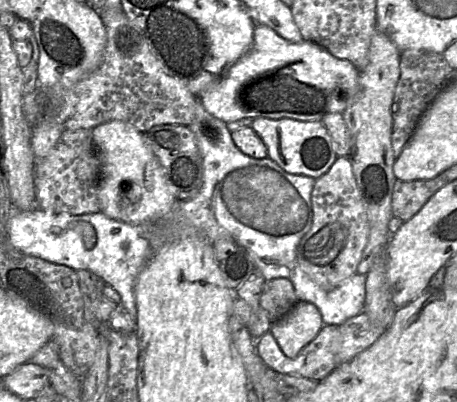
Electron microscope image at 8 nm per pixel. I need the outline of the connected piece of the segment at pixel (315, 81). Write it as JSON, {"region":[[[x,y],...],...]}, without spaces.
{"region":[[[256,24],[250,50],[234,63],[216,84],[197,98],[209,114],[225,123],[243,118],[288,118],[321,122],[326,114],[344,111],[349,96],[344,92],[343,84],[345,81],[357,81],[358,85],[359,77],[360,70],[348,60],[336,58],[324,48],[306,40],[298,43],[287,41],[270,27]]]}

